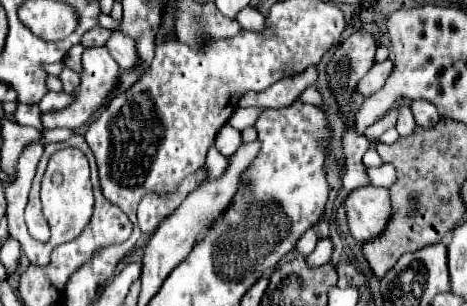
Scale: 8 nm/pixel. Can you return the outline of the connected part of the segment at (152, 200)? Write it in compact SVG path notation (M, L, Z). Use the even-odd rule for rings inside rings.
M197 170L195 174L191 174L189 178L185 178L173 194L167 194L167 196L147 194L141 200L139 212L137 212L141 232L153 232L183 202L183 198L187 198L187 194L191 190L195 190L203 182L203 178L205 178L205 172Z

